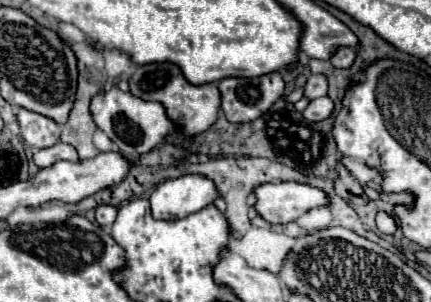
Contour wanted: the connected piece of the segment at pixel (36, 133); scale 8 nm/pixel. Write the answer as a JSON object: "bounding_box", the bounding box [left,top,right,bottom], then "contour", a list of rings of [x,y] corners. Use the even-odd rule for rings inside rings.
{"bounding_box":[18,108,60,148],"contour":[[[18,108],[18,122],[22,140],[32,148],[48,148],[60,138],[60,126],[38,112]]]}

